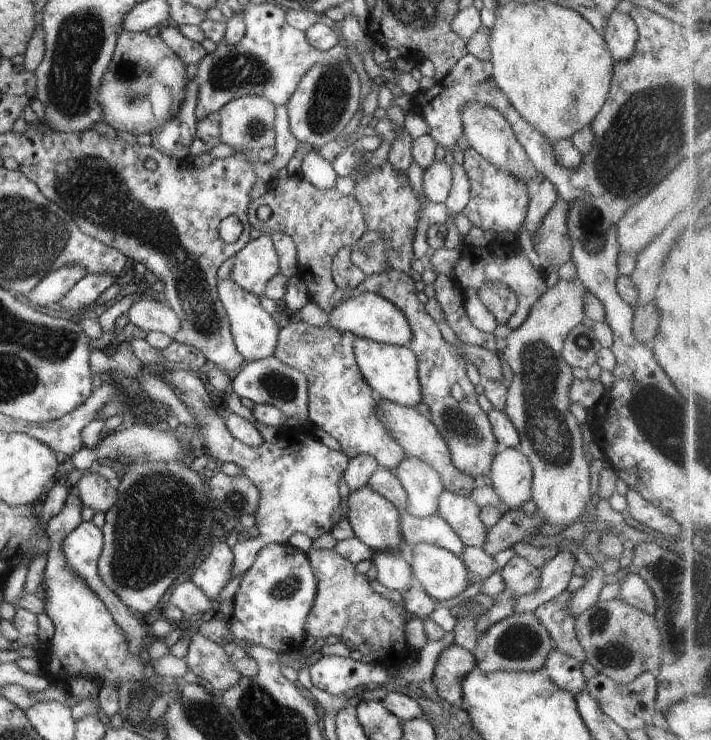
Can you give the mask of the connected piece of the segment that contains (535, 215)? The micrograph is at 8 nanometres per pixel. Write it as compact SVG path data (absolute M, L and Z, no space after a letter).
M544 179L538 187L532 189L525 218L531 237L558 197L556 187L548 179Z

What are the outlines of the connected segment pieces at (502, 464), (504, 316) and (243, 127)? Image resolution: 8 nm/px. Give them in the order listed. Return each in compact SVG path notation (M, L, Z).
M517 447L501 448L494 457L489 477L493 482L496 494L508 505L509 510L522 508L522 506L533 498L532 483L533 470L530 461Z
M484 282L477 293L482 304L494 315L497 324L506 325L517 309L518 299L515 292L506 284Z
M258 95L238 97L226 103L218 112L222 142L232 146L238 152L243 148L252 148L255 152L261 148L275 148L275 135L278 131L275 127L274 109L273 102Z

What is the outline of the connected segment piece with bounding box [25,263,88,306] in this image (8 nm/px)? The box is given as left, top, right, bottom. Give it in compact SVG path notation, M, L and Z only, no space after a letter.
M68 263L51 270L25 297L31 306L50 306L87 275L82 265Z

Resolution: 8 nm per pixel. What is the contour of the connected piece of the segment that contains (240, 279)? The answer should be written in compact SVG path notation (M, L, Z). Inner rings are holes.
M260 235L256 240L248 241L236 254L234 267L231 269L232 280L243 288L246 292L255 294L260 298L266 290L268 281L279 273L278 256L276 255L276 246L274 238L270 235Z

